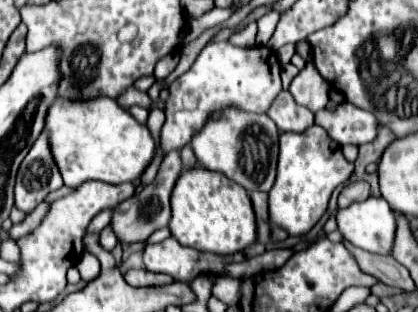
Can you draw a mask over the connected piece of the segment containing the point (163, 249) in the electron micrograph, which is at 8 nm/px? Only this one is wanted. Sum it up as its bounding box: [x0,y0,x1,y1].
[144,237,224,283]

